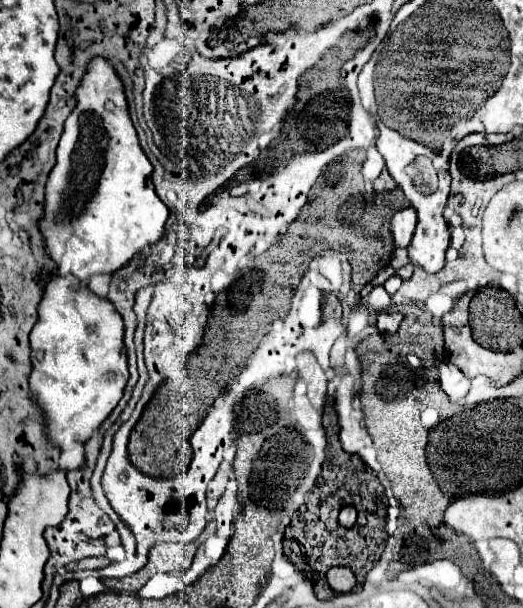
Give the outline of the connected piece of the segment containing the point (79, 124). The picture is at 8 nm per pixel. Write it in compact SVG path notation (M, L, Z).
M102 55L92 57L86 65L86 73L76 89L76 107L64 123L56 155L58 161L46 181L44 215L38 221L38 229L44 237L44 251L58 265L58 271L72 271L80 285L88 285L92 275L116 273L144 247L162 239L168 207L154 191L150 179L152 163L138 143L138 133L128 115L124 85L114 65Z

